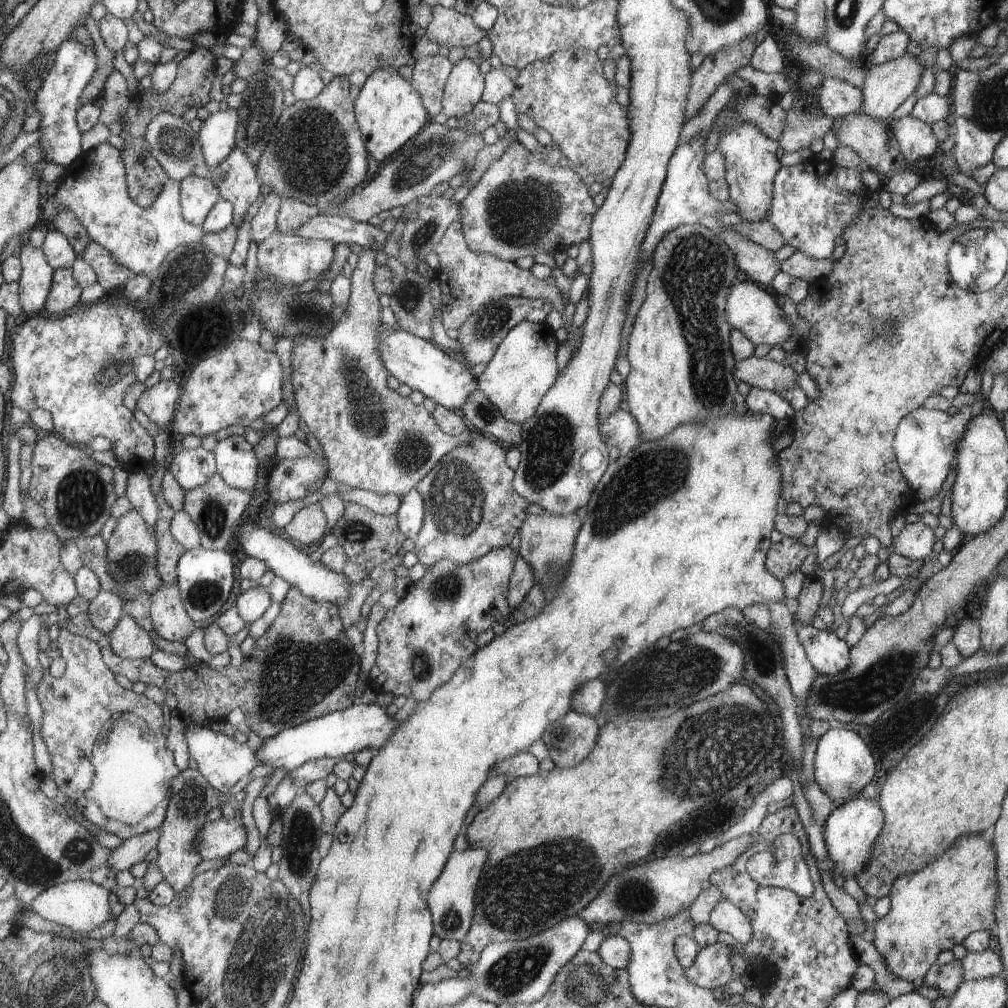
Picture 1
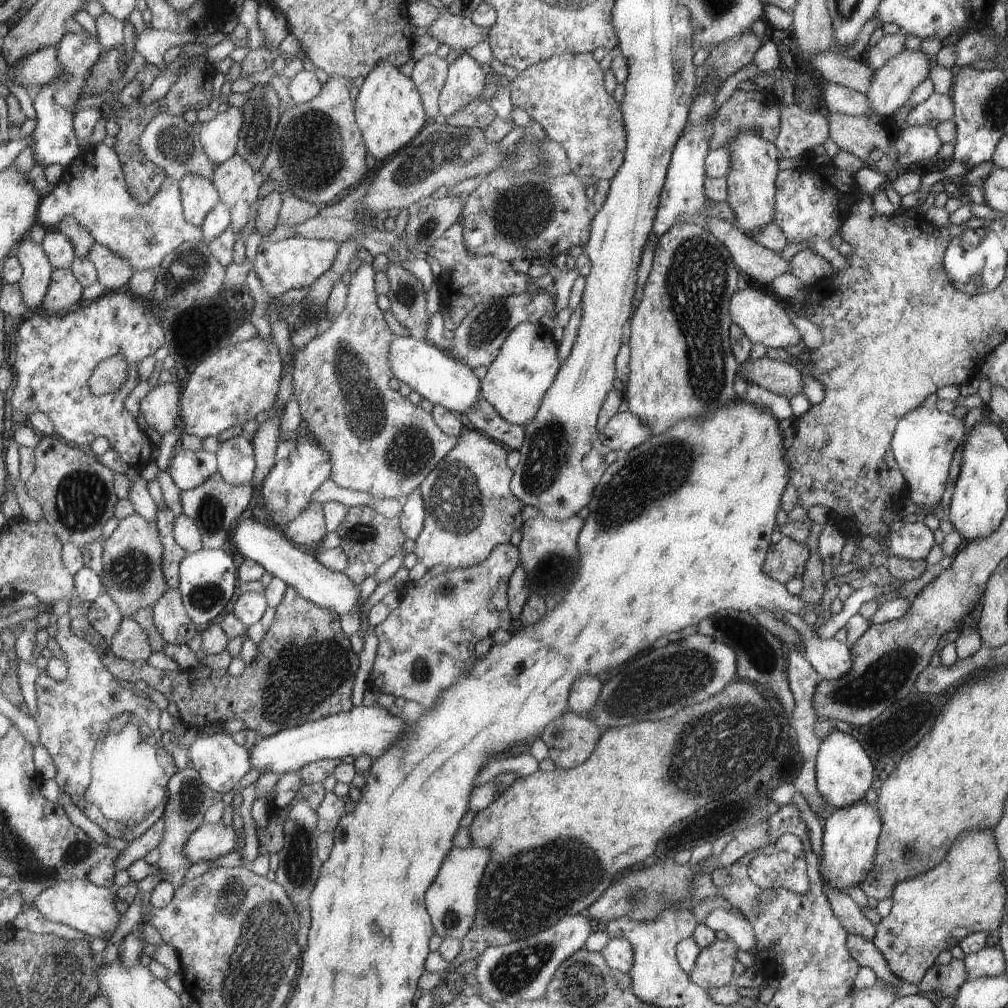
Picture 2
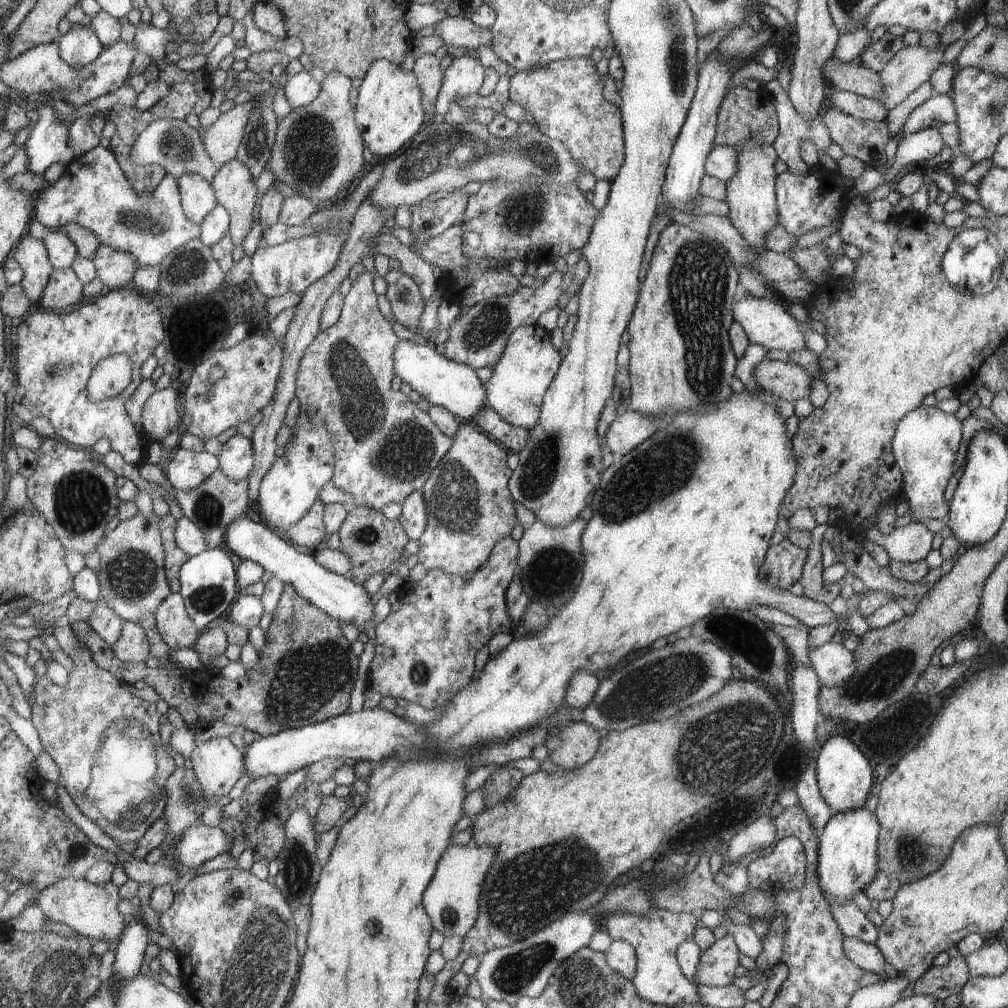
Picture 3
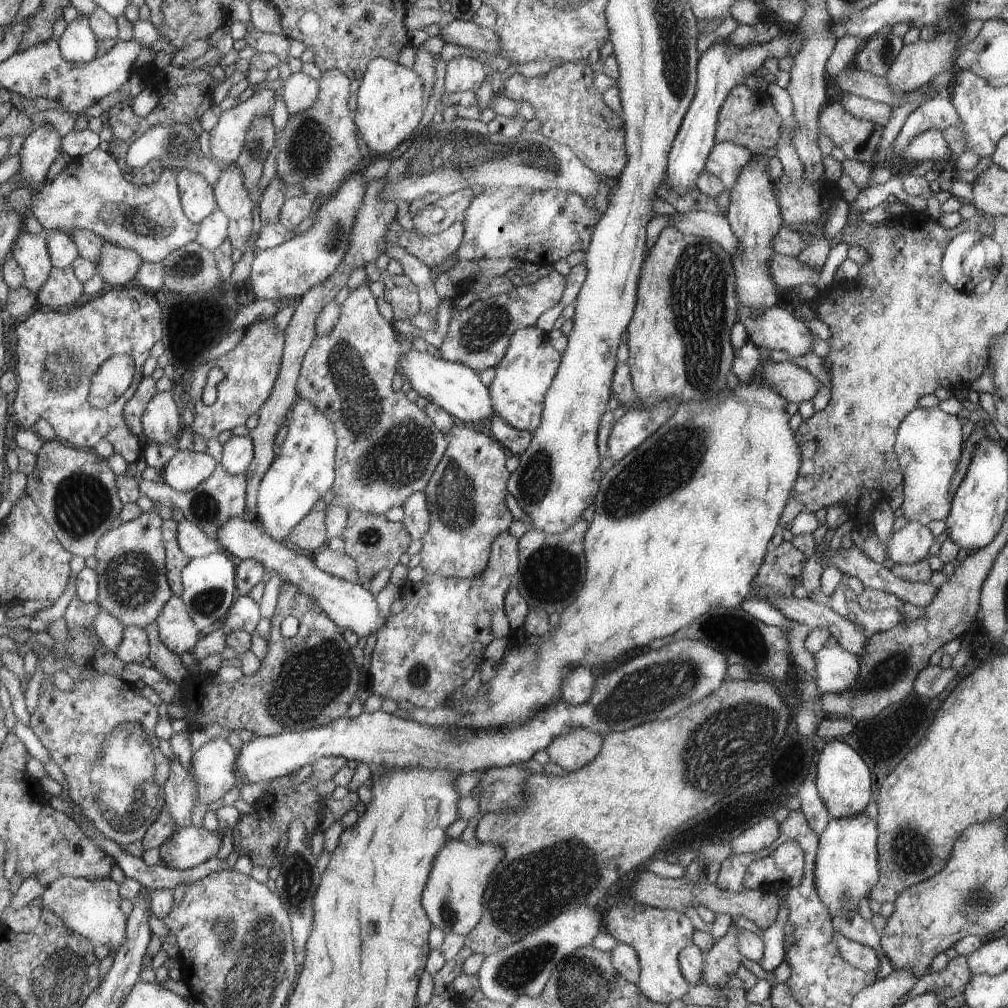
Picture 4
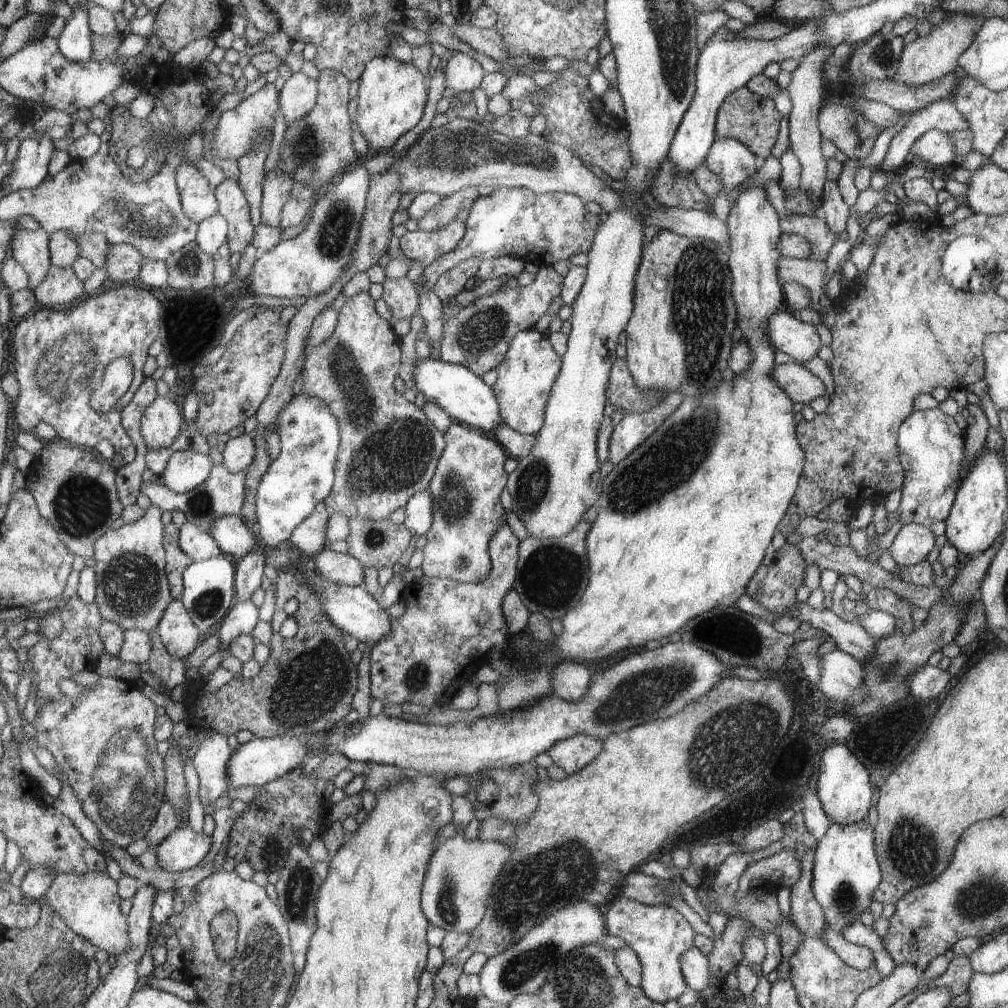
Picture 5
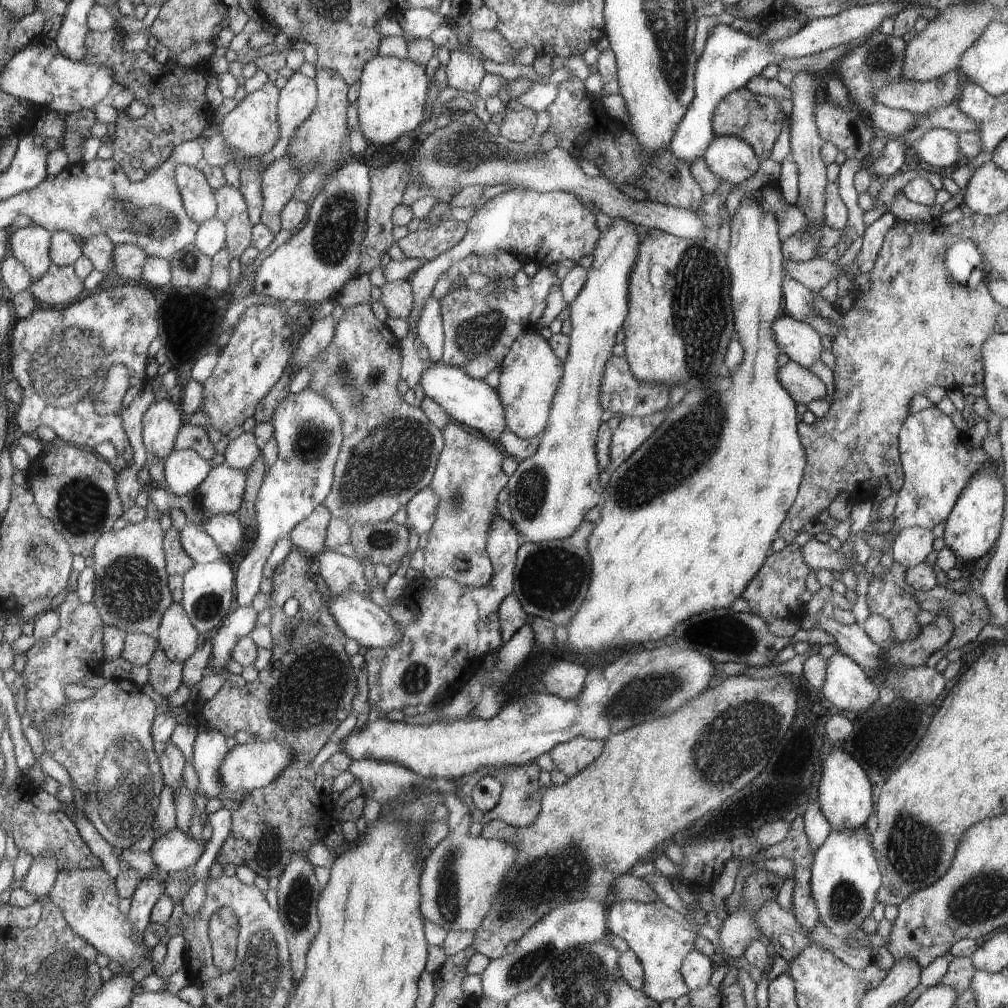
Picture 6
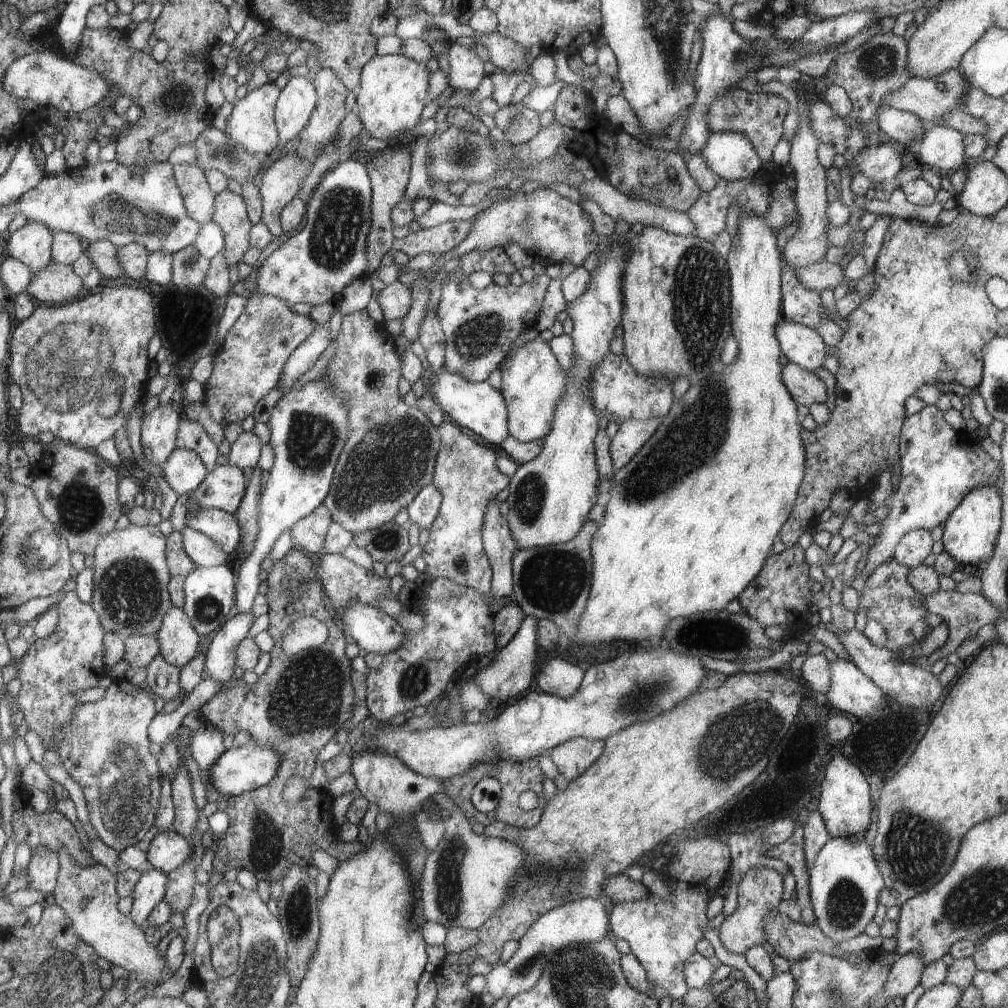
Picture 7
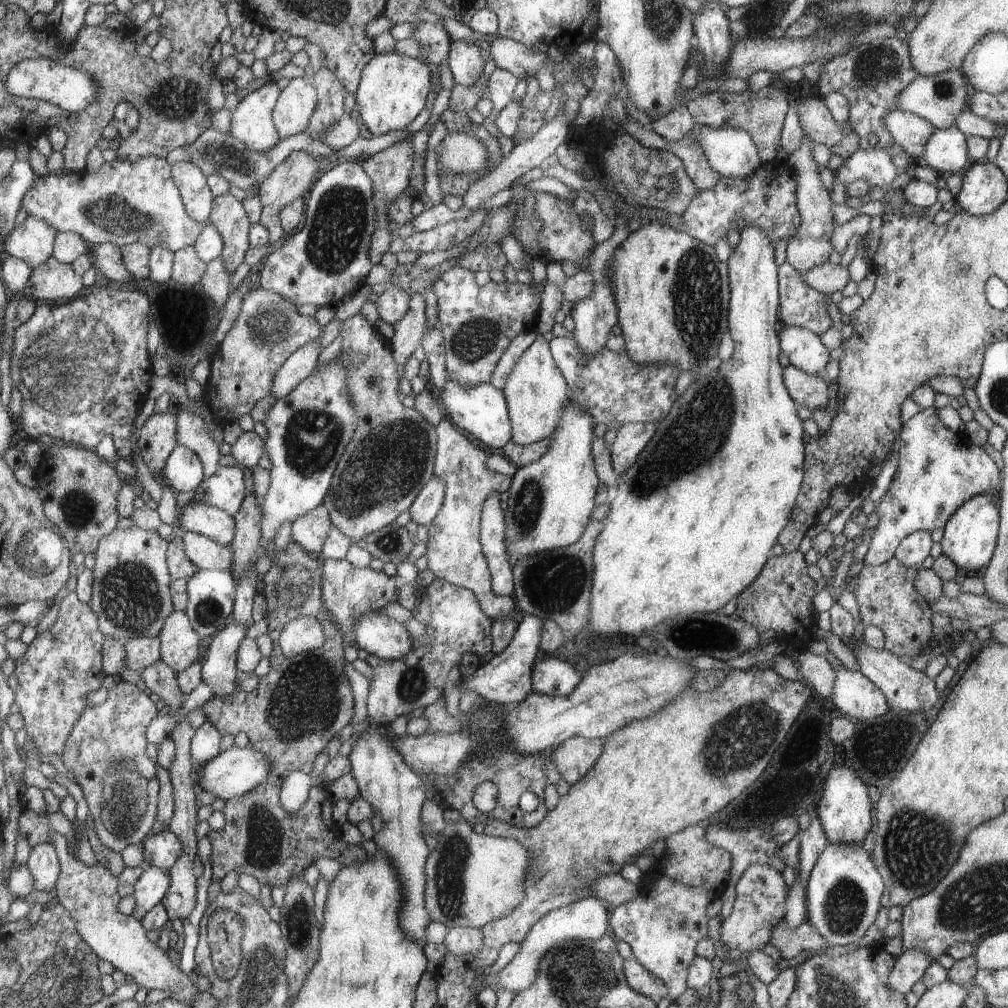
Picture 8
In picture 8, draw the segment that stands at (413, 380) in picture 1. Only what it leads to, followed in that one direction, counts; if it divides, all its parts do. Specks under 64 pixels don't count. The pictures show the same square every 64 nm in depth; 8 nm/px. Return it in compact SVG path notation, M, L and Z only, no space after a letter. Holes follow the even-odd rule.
M447 380L445 389L435 393L446 417L454 421L462 432L470 433L484 446L491 448L493 452L499 452L513 440L512 421L509 419L509 405L505 399L505 393L490 386L490 383L482 383L475 387L466 387L456 381Z

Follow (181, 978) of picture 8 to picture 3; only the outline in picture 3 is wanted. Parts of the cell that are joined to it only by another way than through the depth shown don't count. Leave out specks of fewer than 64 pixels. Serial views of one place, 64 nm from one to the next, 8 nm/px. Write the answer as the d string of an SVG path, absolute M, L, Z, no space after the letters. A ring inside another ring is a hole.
M70 877L38 891L34 902L50 922L62 923L69 926L74 933L111 944L112 941L118 941L124 930L124 916L118 912L120 897L118 888L112 882L94 884L91 881Z

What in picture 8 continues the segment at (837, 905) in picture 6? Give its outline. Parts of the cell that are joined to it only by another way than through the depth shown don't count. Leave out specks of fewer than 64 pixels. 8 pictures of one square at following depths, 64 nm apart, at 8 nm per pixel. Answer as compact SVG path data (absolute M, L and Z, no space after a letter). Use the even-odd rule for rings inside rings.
M828 844L826 850L823 850L818 857L807 882L805 890L807 922L814 925L832 947L858 942L864 937L864 932L874 924L882 908L880 898L883 898L882 892L885 892L885 882L882 882L882 877L873 857L867 854L862 844Z

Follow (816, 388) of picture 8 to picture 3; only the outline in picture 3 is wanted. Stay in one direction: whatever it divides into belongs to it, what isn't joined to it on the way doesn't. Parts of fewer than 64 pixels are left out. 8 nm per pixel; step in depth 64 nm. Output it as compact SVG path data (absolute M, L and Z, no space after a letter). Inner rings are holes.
M766 358L756 366L754 376L762 390L791 403L808 399L812 388L812 378L792 361L785 363Z

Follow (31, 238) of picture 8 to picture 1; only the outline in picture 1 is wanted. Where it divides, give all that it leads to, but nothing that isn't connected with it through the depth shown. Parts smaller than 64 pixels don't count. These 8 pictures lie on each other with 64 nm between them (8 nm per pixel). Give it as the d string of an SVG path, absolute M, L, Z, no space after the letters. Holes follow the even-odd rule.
M26 242L21 244L17 254L22 267L18 280L21 304L24 306L25 316L36 314L45 308L56 270L41 247Z

